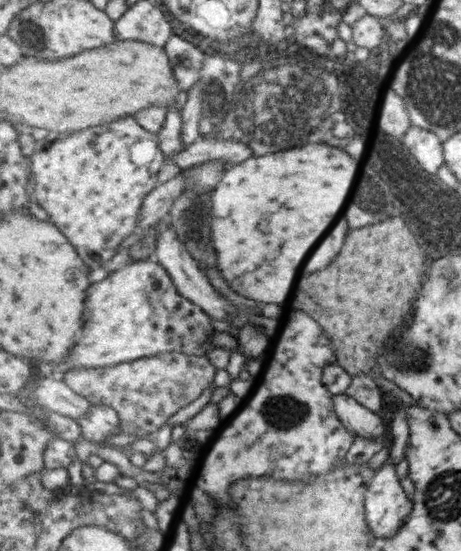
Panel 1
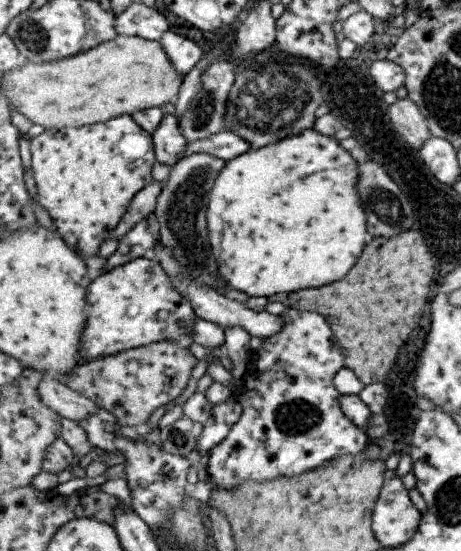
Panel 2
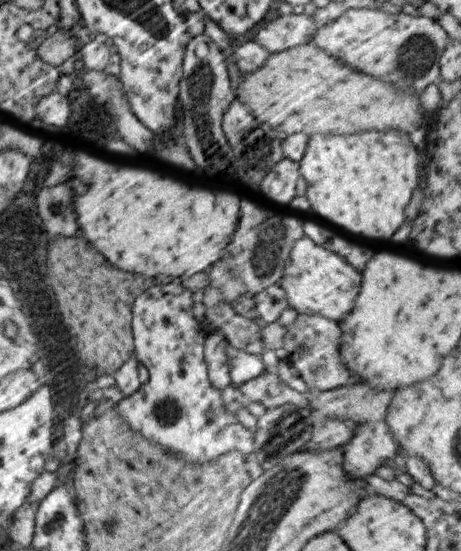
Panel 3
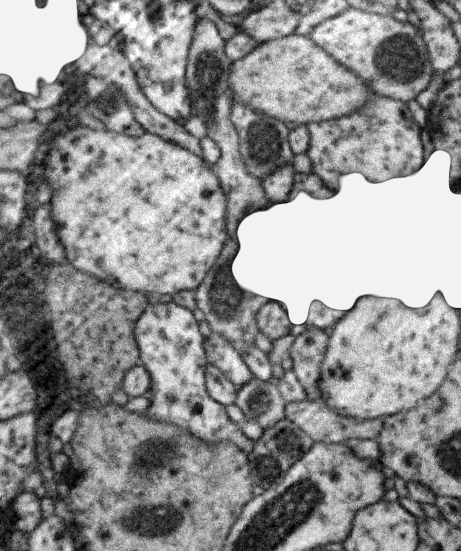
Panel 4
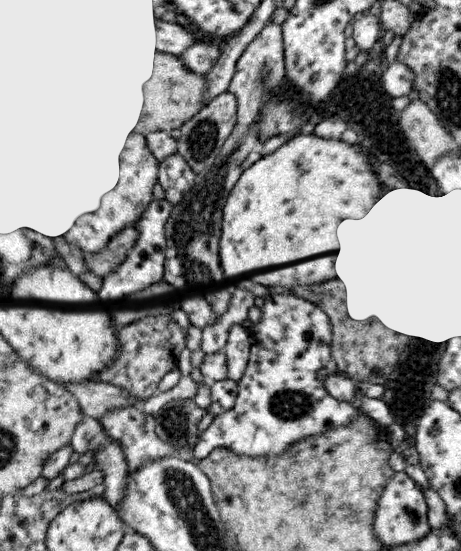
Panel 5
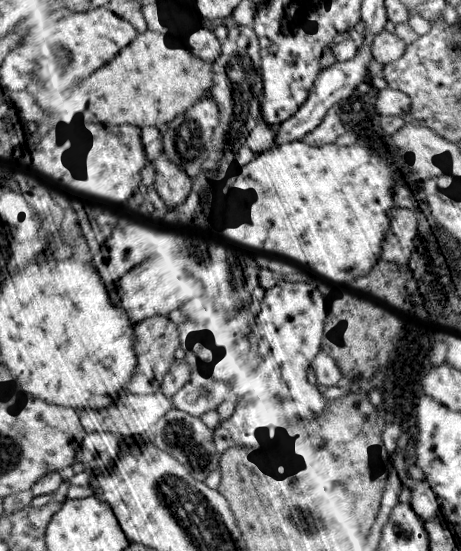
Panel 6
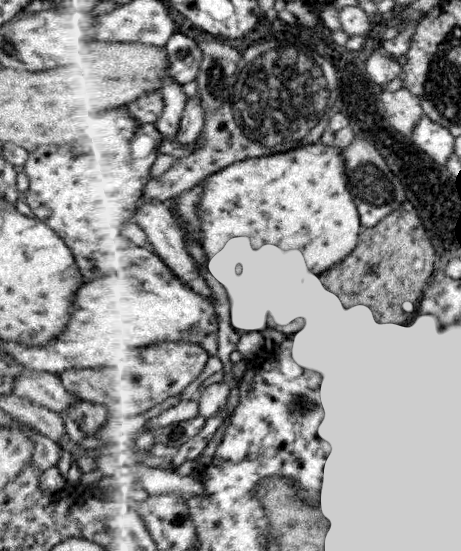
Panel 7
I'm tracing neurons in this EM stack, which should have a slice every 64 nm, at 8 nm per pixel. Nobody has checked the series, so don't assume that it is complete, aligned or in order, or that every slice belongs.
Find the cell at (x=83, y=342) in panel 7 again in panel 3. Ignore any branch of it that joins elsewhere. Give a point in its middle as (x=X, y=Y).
(x=315, y=282)

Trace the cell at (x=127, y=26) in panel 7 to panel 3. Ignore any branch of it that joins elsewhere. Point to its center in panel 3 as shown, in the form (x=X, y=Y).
(x=284, y=33)

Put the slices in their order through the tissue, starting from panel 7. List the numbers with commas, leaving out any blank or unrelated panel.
7, 1, 2, 5, 3, 6, 4

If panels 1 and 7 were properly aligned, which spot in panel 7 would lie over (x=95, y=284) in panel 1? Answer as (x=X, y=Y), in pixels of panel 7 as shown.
(x=93, y=284)

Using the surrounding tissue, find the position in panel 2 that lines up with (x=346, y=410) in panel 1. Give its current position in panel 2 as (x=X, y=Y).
(x=357, y=415)

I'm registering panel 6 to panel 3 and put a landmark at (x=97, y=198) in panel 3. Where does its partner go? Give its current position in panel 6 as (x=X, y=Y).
(x=354, y=220)

